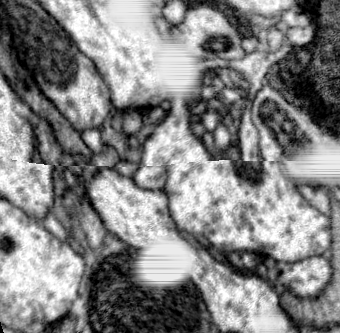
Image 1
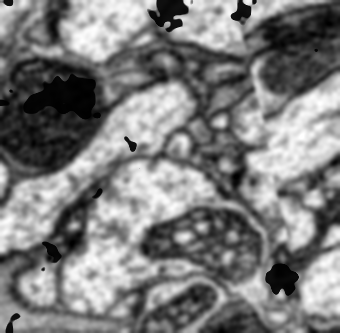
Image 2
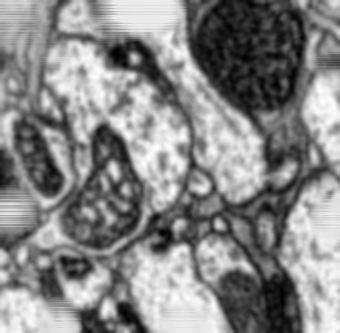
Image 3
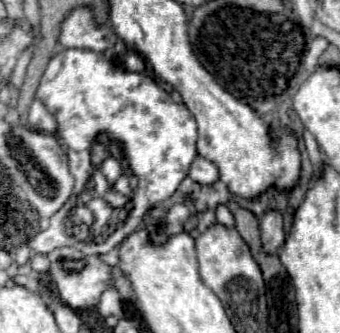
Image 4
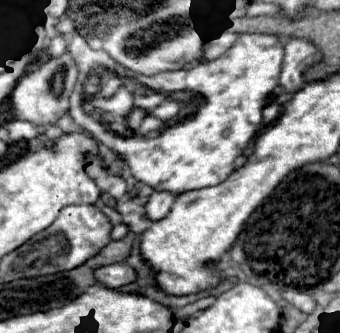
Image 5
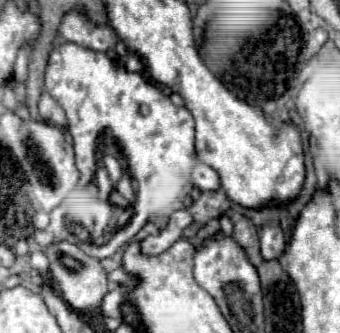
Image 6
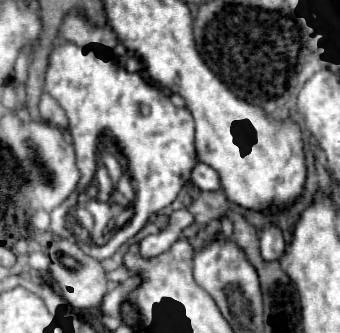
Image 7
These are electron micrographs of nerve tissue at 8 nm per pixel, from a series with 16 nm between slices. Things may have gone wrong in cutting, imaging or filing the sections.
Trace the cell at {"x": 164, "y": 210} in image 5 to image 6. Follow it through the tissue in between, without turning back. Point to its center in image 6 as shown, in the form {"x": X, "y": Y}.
{"x": 206, "y": 178}

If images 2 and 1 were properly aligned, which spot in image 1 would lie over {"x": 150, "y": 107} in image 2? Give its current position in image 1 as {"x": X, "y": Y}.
{"x": 118, "y": 211}

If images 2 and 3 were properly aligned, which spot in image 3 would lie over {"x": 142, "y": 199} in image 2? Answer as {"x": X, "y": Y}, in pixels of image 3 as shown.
{"x": 149, "y": 134}

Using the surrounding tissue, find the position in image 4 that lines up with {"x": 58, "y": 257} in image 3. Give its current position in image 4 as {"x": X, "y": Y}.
{"x": 57, "y": 258}

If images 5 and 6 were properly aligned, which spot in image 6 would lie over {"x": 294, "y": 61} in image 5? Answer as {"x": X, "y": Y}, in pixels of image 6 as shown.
{"x": 82, "y": 32}

